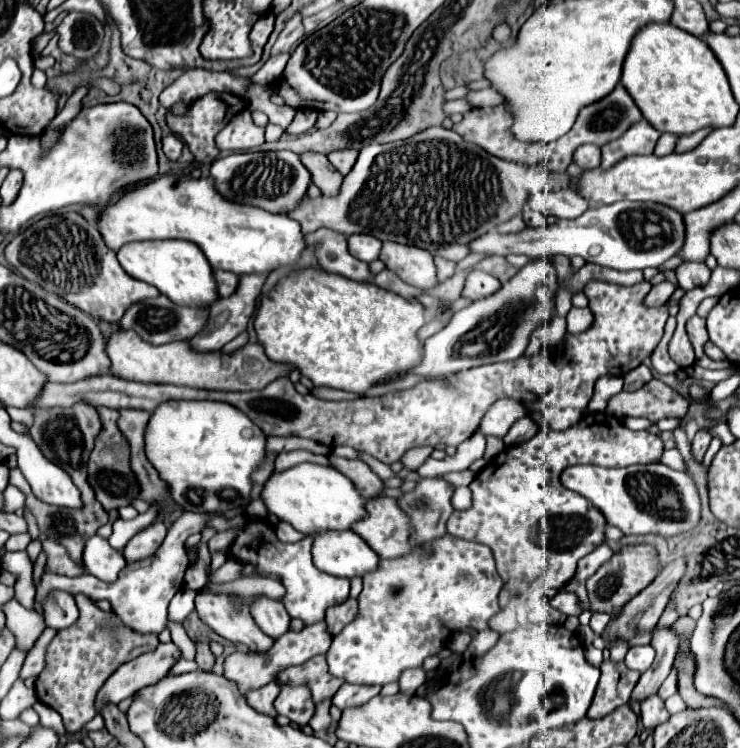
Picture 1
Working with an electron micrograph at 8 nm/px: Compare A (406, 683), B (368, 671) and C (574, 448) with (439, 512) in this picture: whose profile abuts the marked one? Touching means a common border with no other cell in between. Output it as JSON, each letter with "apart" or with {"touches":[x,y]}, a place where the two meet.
{"A":"apart","B":{"touches":[438,538]},"C":{"touches":[447,520]}}

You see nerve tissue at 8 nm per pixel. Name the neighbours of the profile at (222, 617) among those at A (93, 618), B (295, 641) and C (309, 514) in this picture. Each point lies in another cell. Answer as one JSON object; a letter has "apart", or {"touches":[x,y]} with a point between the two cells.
{"A":"apart","B":{"touches":[262,653]},"C":"apart"}

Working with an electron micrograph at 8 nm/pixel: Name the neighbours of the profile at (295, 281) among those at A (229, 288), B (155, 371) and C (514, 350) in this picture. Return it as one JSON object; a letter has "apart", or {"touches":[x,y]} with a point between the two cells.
{"A":"apart","B":{"touches":[270,359]},"C":{"touches":[422,356]}}

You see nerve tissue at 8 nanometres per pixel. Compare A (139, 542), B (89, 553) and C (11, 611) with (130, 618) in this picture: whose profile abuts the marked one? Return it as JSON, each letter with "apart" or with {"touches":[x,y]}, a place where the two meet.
{"A":{"touches":[154,551]},"B":{"touches":[105,580]},"C":{"touches":[36,613]}}

